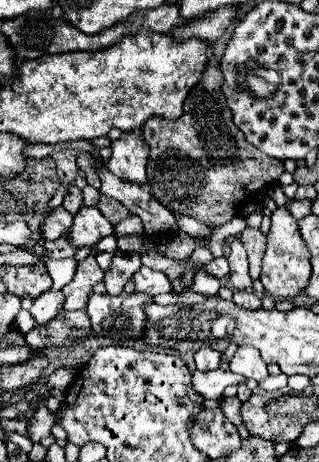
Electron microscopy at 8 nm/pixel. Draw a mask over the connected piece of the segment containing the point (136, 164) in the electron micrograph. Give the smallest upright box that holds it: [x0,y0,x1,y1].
[106,132,148,186]

